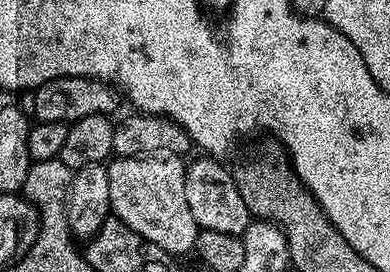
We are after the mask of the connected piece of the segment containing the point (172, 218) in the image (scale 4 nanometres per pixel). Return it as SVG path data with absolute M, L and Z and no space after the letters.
M137 155L111 158L107 166L110 210L113 218L140 233L167 256L190 255L200 230L188 209L186 168L181 155Z

